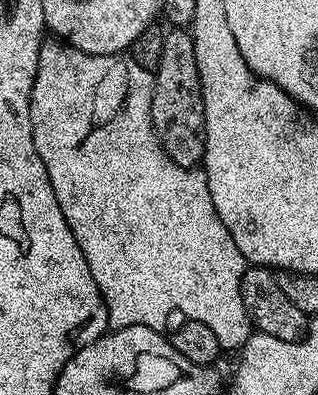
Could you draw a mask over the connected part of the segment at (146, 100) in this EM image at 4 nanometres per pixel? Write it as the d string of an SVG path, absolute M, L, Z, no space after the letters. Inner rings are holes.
M59 39L45 40L40 46L38 71L34 79L32 102L30 103L34 147L46 167L48 178L54 187L54 195L62 207L62 215L66 215L66 223L70 223L70 231L74 231L74 239L78 239L78 247L82 247L82 255L86 255L90 275L94 275L94 283L102 295L108 312L109 330L141 325L164 331L169 328L168 320L171 319L172 313L180 312L181 318L206 323L206 327L210 327L210 331L214 331L214 335L217 336L221 350L239 351L244 348L248 338L254 332L252 320L248 318L246 311L246 303L242 303L242 291L240 290L242 275L246 268L244 256L242 251L238 251L238 243L234 243L230 231L226 231L226 223L218 219L218 211L210 195L210 183L206 179L203 168L182 167L169 159L167 153L164 152L164 147L160 144L160 137L152 126L153 96L153 74L147 69L138 67L138 63L134 63L131 56L115 53L90 55L86 51L78 51L73 45Z

